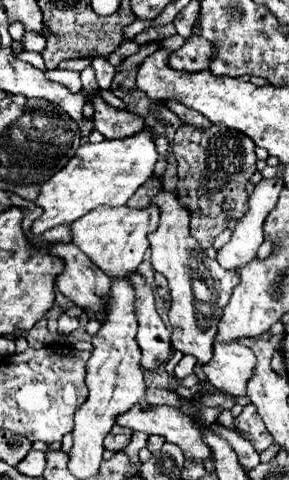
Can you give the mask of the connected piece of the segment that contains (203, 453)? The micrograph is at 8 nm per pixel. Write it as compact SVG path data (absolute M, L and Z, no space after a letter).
M137 406L137 408L131 408L131 412L125 412L123 416L119 416L117 424L131 430L143 430L147 434L165 436L167 442L179 444L183 454L197 462L211 460L211 450L201 438L203 432L199 432L199 426L179 408L153 406L151 410L143 412Z

